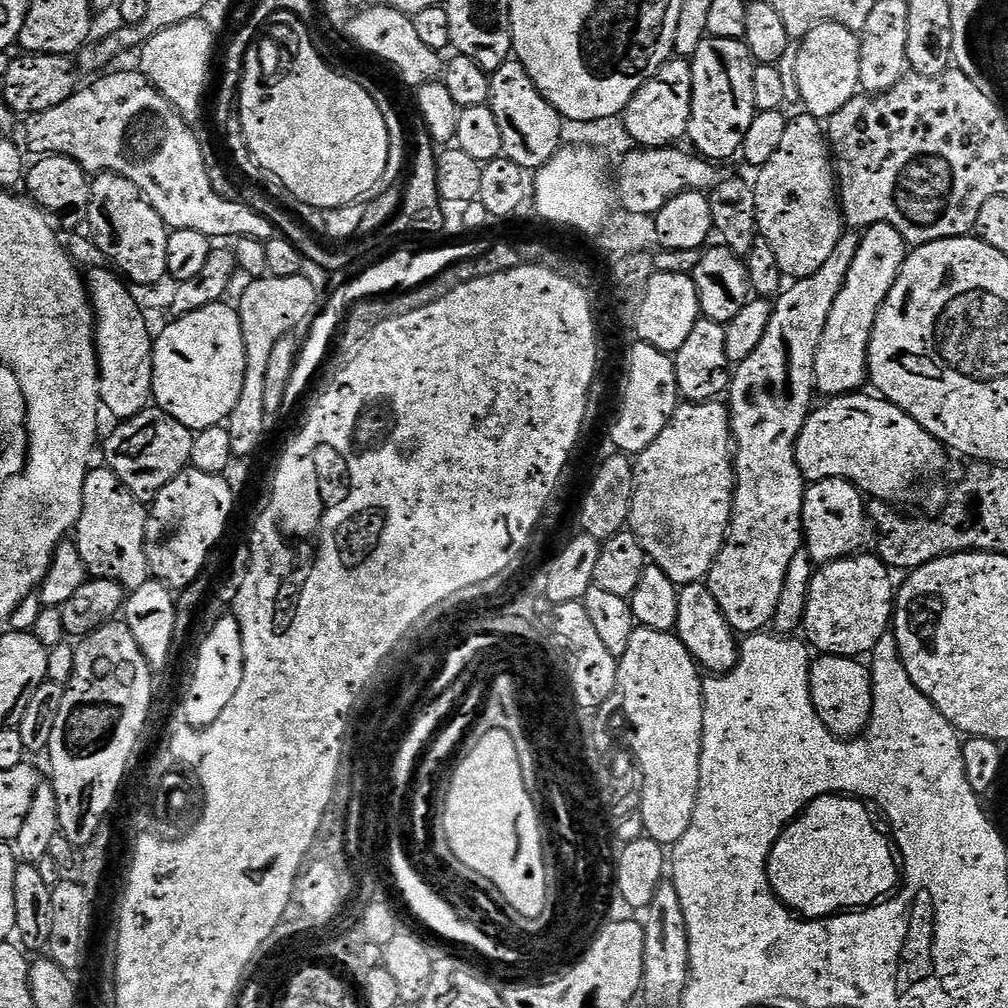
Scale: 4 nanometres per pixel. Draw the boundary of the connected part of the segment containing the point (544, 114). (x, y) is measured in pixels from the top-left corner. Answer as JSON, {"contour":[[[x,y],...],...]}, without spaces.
{"contour":[[[501,63],[497,72],[493,73],[492,94],[490,103],[501,117],[516,131],[518,139],[524,143],[524,148],[536,159],[536,162],[551,160],[555,152],[559,152],[564,138],[565,117],[542,91],[537,77],[532,76],[520,64],[508,65]]]}

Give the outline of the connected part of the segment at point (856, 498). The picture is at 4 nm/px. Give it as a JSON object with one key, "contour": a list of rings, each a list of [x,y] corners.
{"contour":[[[826,478],[809,483],[806,488],[806,499],[804,501],[804,518],[806,521],[806,548],[813,561],[827,562],[842,559],[847,556],[855,556],[863,553],[869,546],[868,539],[873,539],[874,524],[870,519],[870,508],[864,505],[865,493],[861,485],[855,480],[843,480],[838,478]]]}

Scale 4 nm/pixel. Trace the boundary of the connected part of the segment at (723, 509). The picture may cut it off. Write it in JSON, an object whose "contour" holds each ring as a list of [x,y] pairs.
{"contour":[[[716,400],[681,403],[662,434],[654,438],[645,452],[639,453],[638,468],[642,473],[643,487],[645,484],[656,495],[656,512],[668,523],[668,532],[676,543],[676,556],[680,559],[681,566],[692,575],[689,577],[707,577],[724,549],[734,515],[734,493],[737,486],[729,409],[725,405],[723,408]]]}

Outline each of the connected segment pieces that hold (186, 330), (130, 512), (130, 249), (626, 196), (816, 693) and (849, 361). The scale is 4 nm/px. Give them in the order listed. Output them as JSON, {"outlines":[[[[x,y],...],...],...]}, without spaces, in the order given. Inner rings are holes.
{"outlines":[[[[228,302],[211,304],[210,306],[202,306],[202,310],[194,310],[185,316],[176,316],[173,324],[169,328],[164,328],[154,340],[152,350],[152,395],[155,403],[159,407],[170,409],[173,415],[179,417],[184,423],[193,430],[203,430],[205,428],[215,428],[223,425],[225,421],[231,417],[232,411],[240,400],[240,396],[244,392],[244,384],[247,378],[248,359],[246,358],[246,346],[244,345],[244,331],[242,330],[242,322],[240,321],[240,313],[235,307],[233,309]]],[[[96,466],[89,471],[84,487],[84,509],[78,525],[78,548],[85,557],[90,558],[93,569],[101,568],[101,573],[111,574],[121,582],[143,582],[149,579],[148,512],[144,504],[145,501],[131,492],[111,467]]],[[[104,170],[92,180],[91,207],[100,211],[100,220],[108,227],[112,240],[116,243],[116,252],[128,263],[130,271],[136,275],[136,280],[143,282],[147,276],[153,276],[157,282],[163,281],[169,275],[168,251],[170,250],[170,227],[164,221],[164,216],[140,193],[140,188],[128,176],[119,176],[116,170]]],[[[665,146],[662,148],[637,147],[620,164],[620,200],[627,213],[655,214],[661,212],[678,194],[715,189],[718,184],[716,168],[711,159],[703,160],[692,152],[680,148],[684,146]]],[[[831,654],[817,655],[817,660],[811,661],[812,701],[818,714],[826,722],[835,736],[855,738],[867,728],[872,720],[874,707],[874,676],[868,673],[868,668],[857,657]]],[[[874,224],[863,233],[858,254],[828,315],[816,355],[816,388],[819,391],[833,397],[865,387],[870,376],[869,349],[876,319],[897,284],[909,253],[910,244],[905,233],[899,232],[893,224]]]]}

